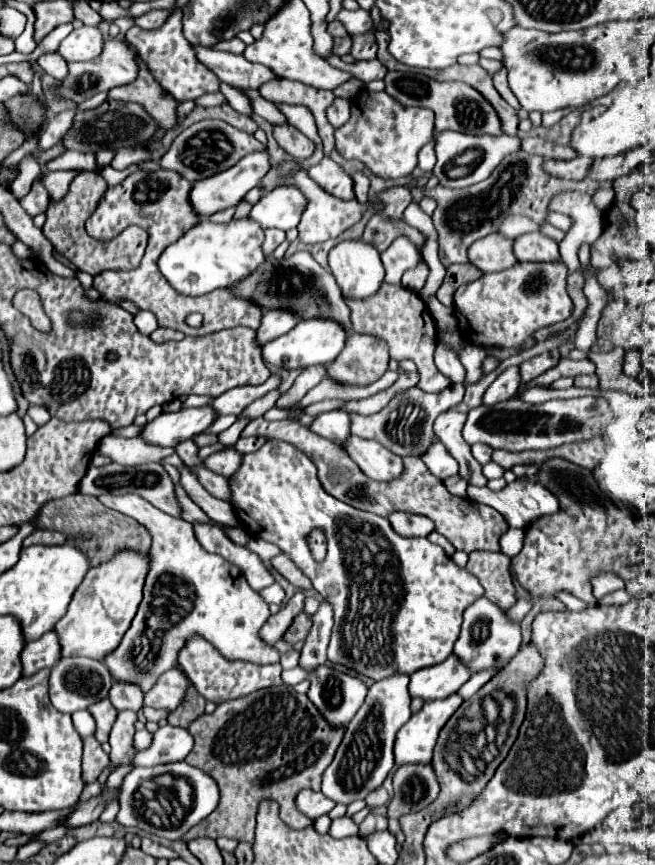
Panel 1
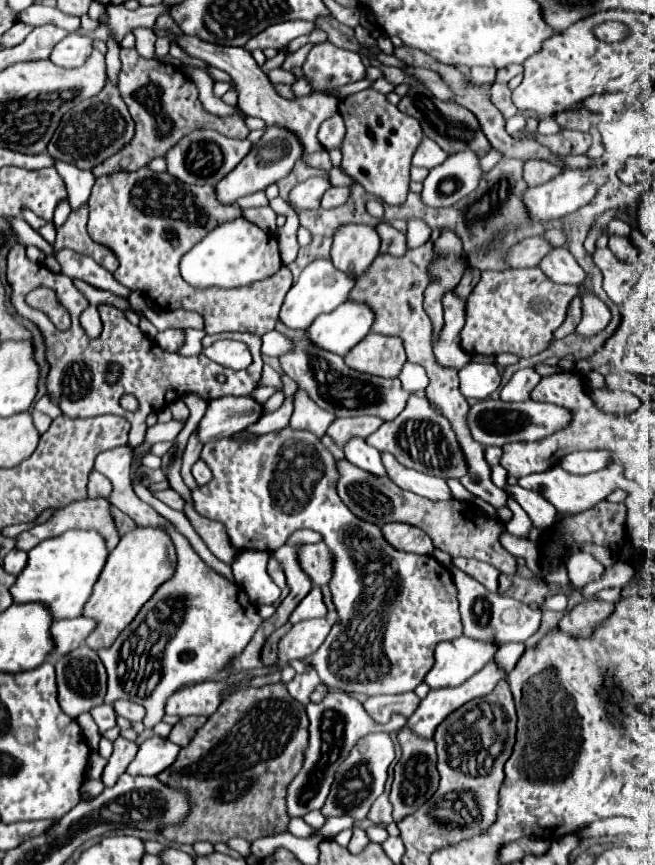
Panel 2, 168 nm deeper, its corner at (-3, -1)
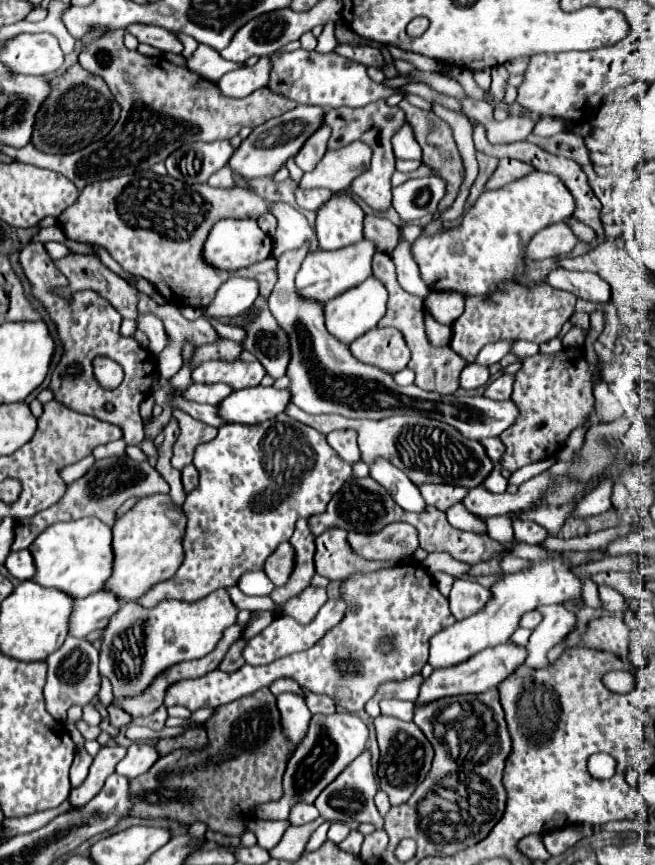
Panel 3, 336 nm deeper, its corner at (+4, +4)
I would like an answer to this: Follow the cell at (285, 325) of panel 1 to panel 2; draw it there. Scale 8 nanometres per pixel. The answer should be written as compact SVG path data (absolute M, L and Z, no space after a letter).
M325 258L313 260L311 264L305 266L305 270L299 276L299 280L287 292L285 302L281 306L281 320L289 328L307 328L307 326L311 326L311 322L319 314L331 312L337 306L341 306L343 302L347 302L349 300L349 292L353 290L353 286L355 286L355 278L351 278L351 276L343 274L341 270L337 270L331 260L325 260Z

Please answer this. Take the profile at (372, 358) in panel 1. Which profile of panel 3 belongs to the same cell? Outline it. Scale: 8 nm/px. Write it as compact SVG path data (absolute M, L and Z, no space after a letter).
M374 327L350 343L350 353L366 365L376 365L388 373L402 371L410 361L410 351L400 331Z

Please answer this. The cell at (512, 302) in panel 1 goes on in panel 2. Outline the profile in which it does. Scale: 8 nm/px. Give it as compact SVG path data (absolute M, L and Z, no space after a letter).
M519 268L505 272L487 270L481 274L479 284L473 288L467 300L467 322L461 330L461 348L471 356L475 352L485 356L499 356L503 352L511 352L521 358L535 356L549 348L549 344L553 342L553 332L565 322L567 308L577 294L579 294L577 286L555 284L539 268Z

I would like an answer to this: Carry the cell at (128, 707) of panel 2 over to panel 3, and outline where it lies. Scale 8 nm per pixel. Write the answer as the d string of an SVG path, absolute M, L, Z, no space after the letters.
M110 705L108 707L108 717L110 717L110 723L114 727L126 727L130 721L132 721L132 715L128 715L122 707L118 705Z

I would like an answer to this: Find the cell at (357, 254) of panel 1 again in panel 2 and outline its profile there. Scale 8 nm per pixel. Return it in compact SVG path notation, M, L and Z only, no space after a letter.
M343 224L333 234L331 262L351 276L361 276L377 252L379 234L367 224Z

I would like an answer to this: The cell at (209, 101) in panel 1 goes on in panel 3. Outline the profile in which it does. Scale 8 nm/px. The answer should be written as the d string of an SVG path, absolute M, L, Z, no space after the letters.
M262 57L254 67L244 67L224 74L218 81L218 89L226 97L244 98L258 87L266 87L272 73L272 59Z

